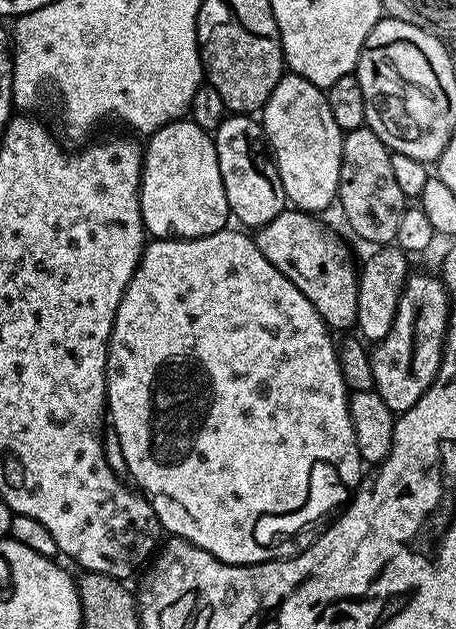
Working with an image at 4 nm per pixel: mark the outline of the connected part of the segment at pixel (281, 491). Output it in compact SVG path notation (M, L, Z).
M227 227L220 232L206 234L202 238L189 240L152 238L145 243L144 253L141 254L138 266L130 278L130 286L126 286L126 294L122 294L122 302L118 306L118 314L114 318L114 326L108 339L106 412L110 420L112 416L112 428L116 431L117 442L120 443L120 456L124 459L129 474L136 479L135 487L146 497L148 505L160 520L161 529L165 533L168 532L169 537L188 540L194 546L206 550L211 556L227 564L260 564L266 559L262 545L270 540L270 532L262 532L262 530L296 526L306 516L300 512L276 520L262 518L262 522L254 526L254 534L252 534L254 519L263 516L264 512L296 511L296 508L300 507L302 497L307 496L308 479L315 474L316 498L314 500L310 498L308 512L312 512L312 521L317 523L324 518L324 514L336 507L339 509L347 503L350 490L360 487L362 461L348 409L350 390L342 378L340 354L337 341L335 339L332 341L333 333L318 314L318 310L314 310L306 294L302 294L302 290L298 290L294 282L287 280L268 261L266 254L258 250L255 239L247 231L232 231L231 227Z

